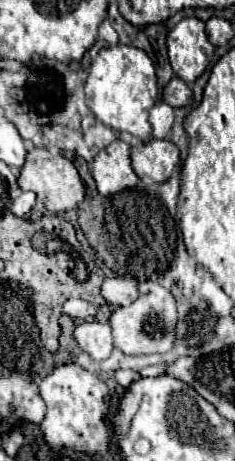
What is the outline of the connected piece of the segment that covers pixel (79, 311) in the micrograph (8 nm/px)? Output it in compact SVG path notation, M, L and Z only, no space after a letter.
M67 299L63 303L63 313L73 317L73 319L87 319L87 317L93 317L95 315L95 307L83 299Z

